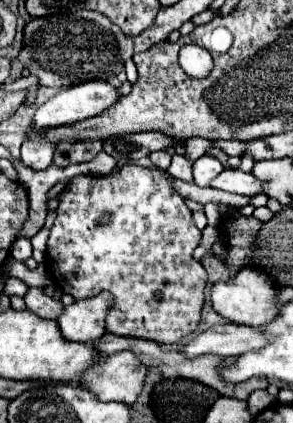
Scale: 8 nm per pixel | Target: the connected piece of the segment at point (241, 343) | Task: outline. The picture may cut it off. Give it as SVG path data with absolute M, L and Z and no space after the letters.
M217 325L209 331L199 333L181 351L187 357L197 357L207 353L221 357L235 357L241 353L249 353L253 349L261 349L261 345L265 345L265 333L261 327Z

